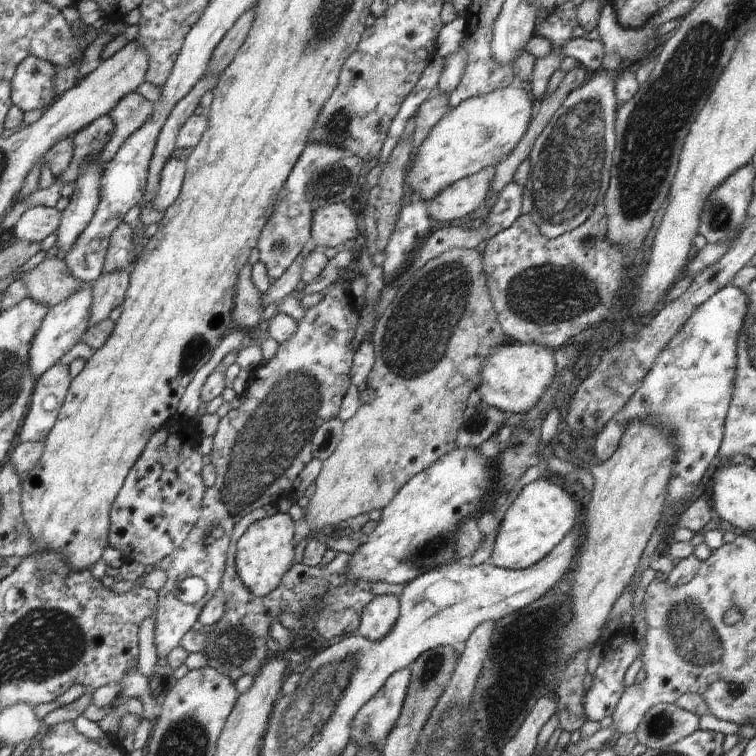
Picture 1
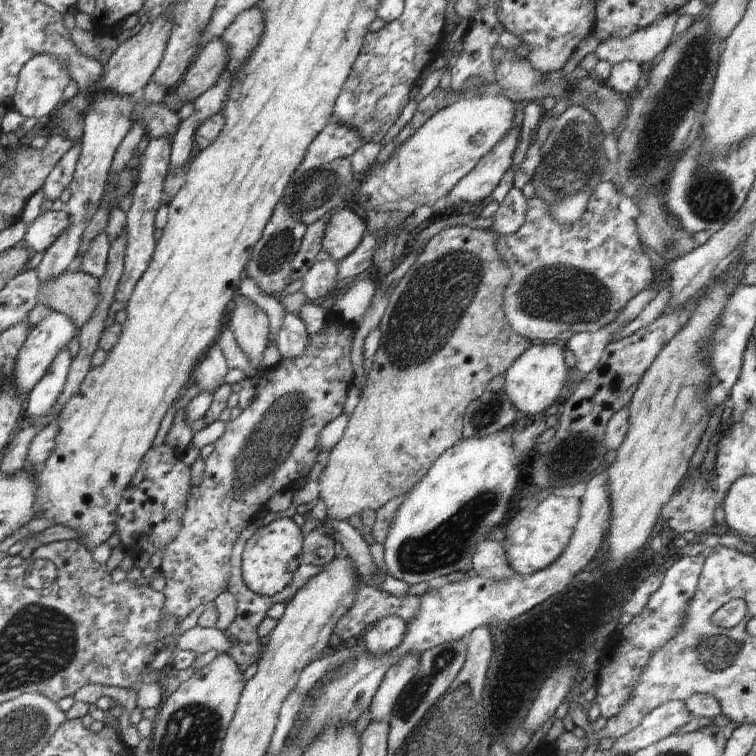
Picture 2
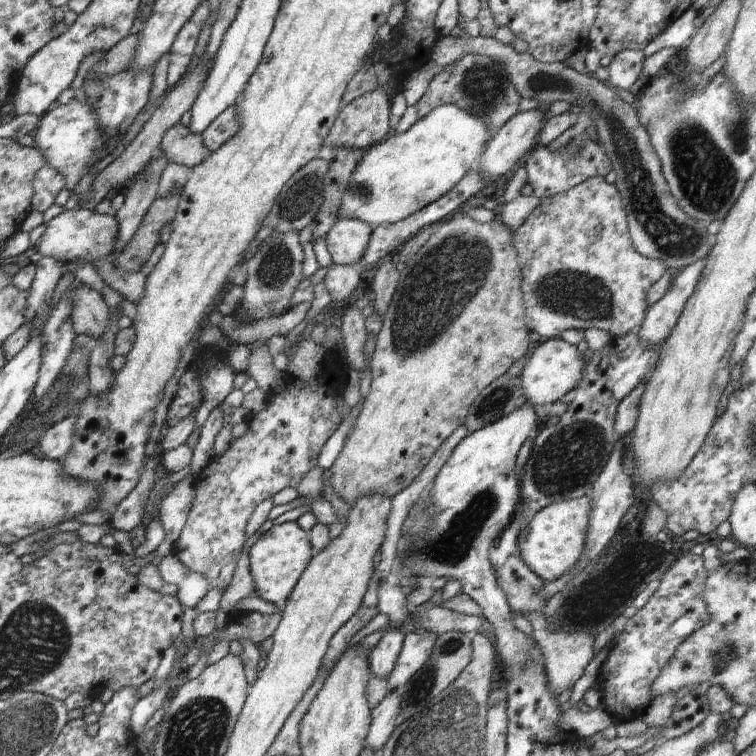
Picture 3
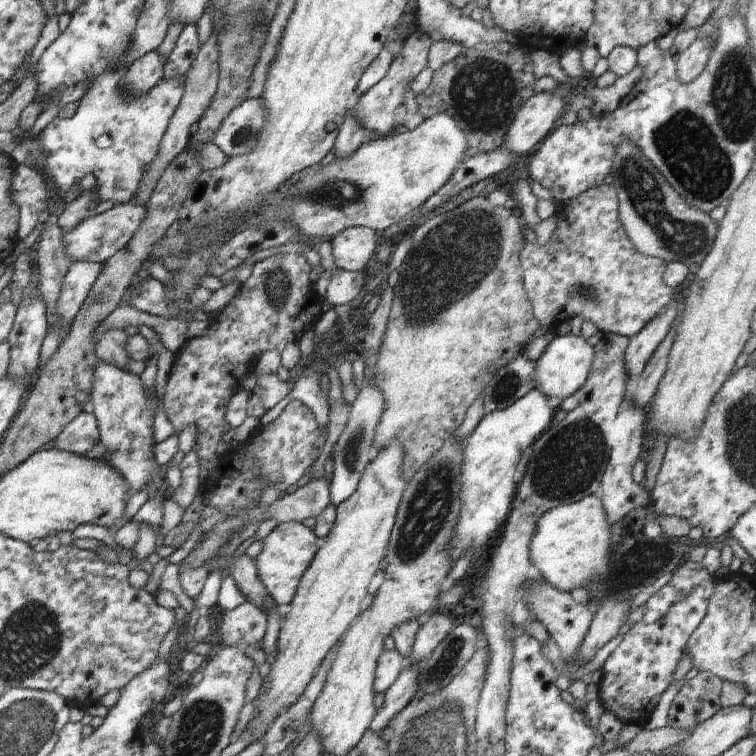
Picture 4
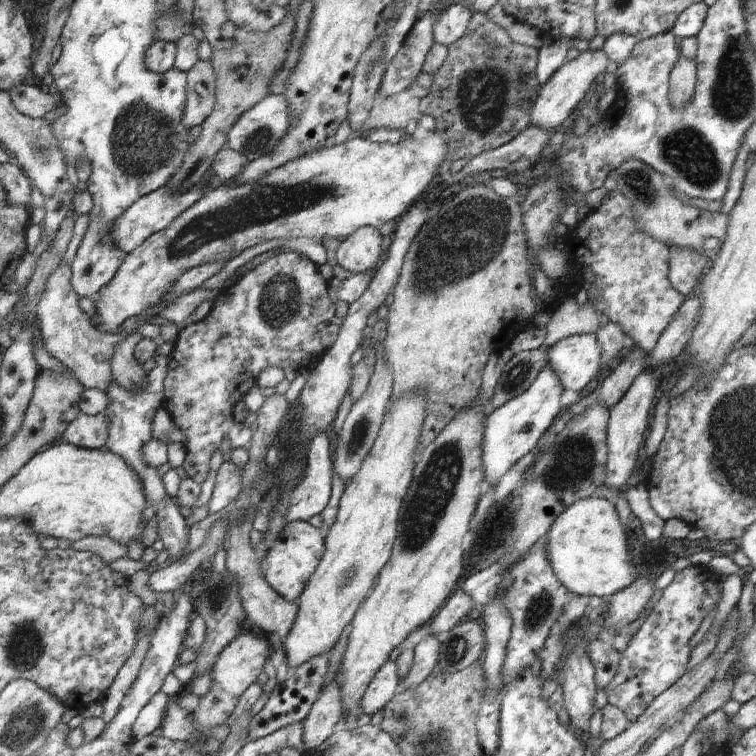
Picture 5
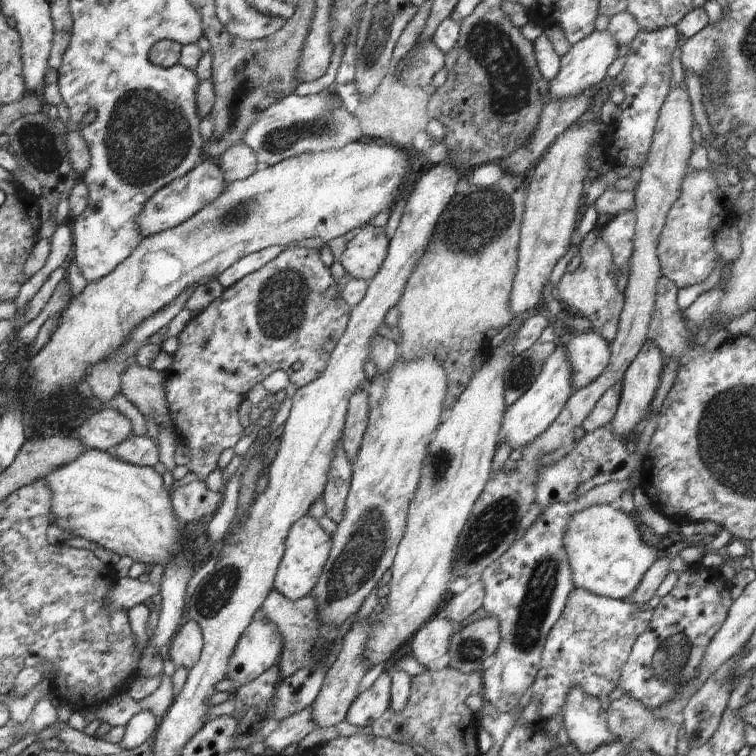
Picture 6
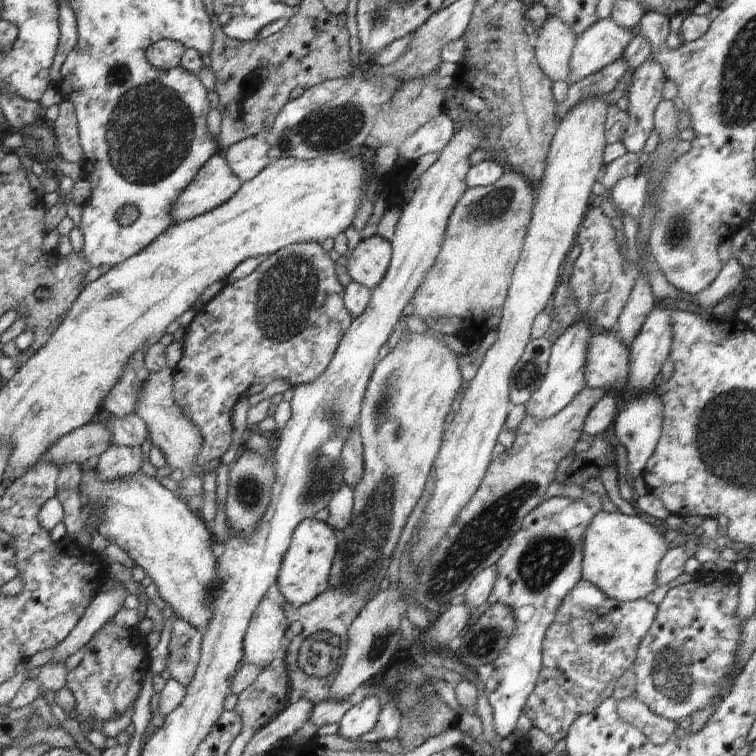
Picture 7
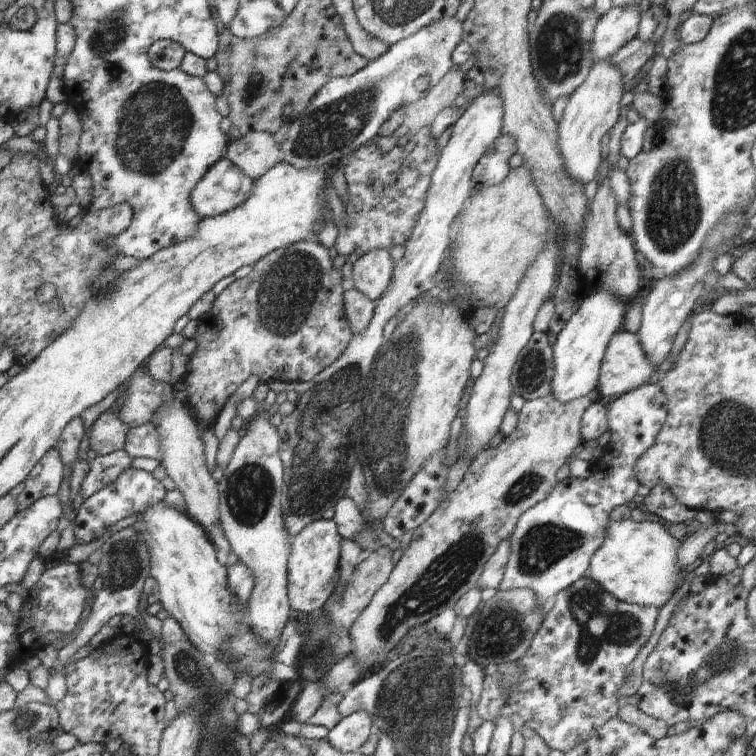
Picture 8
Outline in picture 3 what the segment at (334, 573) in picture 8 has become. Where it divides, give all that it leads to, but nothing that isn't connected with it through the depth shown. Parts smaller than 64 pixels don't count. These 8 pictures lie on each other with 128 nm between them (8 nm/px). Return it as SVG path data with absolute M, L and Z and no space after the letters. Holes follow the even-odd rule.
M296 521L272 525L268 531L260 535L249 551L249 570L254 580L254 590L258 592L262 600L272 602L278 608L283 609L313 555L308 532L302 529Z

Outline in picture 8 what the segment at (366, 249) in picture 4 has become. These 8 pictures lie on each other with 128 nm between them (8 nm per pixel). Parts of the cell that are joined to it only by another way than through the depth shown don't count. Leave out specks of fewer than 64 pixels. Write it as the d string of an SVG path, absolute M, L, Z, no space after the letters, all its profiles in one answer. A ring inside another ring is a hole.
M370 250L353 264L353 287L374 302L388 290L392 282L395 265L388 251Z

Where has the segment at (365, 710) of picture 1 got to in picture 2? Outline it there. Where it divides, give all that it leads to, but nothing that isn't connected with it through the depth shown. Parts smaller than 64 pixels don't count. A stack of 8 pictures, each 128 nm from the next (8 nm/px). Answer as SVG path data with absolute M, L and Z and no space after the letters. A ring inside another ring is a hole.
M406 654L398 664L390 666L370 703L371 722L386 722L396 700L406 684L414 678L420 668L420 658Z

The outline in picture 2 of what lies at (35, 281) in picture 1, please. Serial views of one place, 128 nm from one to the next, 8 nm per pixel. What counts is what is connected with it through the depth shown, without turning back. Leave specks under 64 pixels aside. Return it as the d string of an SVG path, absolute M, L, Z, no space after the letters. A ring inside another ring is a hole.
M68 269L58 278L39 284L38 301L57 313L66 314L77 331L94 316L100 298L99 280L82 271Z

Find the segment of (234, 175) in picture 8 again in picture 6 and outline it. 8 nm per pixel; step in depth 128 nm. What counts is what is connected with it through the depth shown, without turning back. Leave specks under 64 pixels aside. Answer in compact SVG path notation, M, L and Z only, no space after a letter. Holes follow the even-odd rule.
M204 159L196 168L192 168L186 176L170 182L166 188L158 190L142 208L142 214L136 216L136 224L140 224L142 236L149 237L160 231L168 230L178 226L187 218L194 216L196 212L214 202L228 186L222 170L218 168L217 160Z

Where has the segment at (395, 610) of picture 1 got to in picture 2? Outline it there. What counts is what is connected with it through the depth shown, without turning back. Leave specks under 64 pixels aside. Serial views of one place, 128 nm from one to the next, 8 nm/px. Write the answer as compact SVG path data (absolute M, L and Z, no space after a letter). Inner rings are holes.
M398 615L386 616L362 633L366 649L374 656L390 654L406 634L406 622Z

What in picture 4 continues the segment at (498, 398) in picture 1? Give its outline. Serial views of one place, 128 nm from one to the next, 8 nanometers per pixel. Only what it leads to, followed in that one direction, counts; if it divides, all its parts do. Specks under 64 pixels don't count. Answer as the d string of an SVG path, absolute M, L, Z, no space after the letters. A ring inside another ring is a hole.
M573 334L554 336L535 362L535 388L547 398L571 397L586 383L586 378L591 374L593 357L593 348L584 338Z

